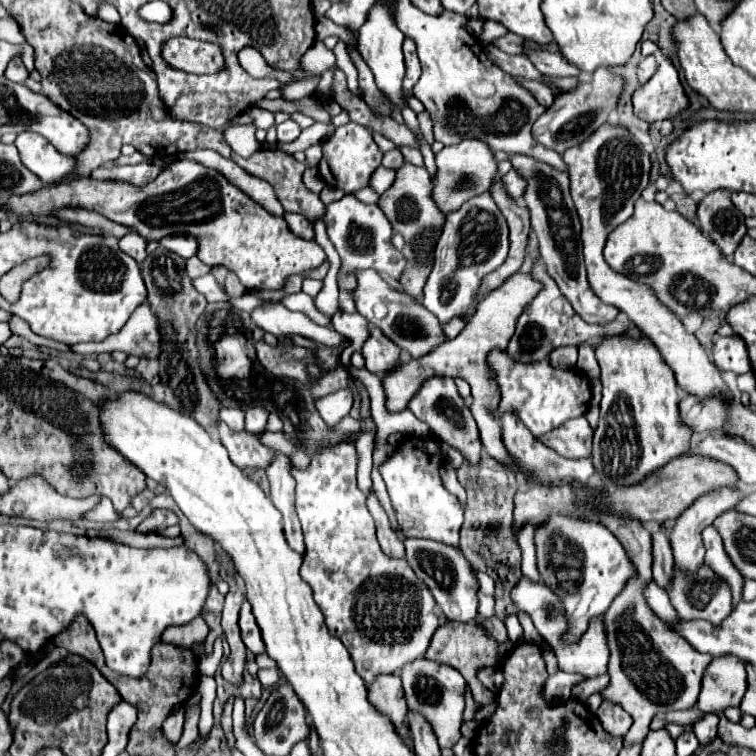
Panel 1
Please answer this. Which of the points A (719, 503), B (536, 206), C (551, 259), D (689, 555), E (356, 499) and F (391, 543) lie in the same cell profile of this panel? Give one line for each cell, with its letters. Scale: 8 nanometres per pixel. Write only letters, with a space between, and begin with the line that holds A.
A D
B C
E
F

